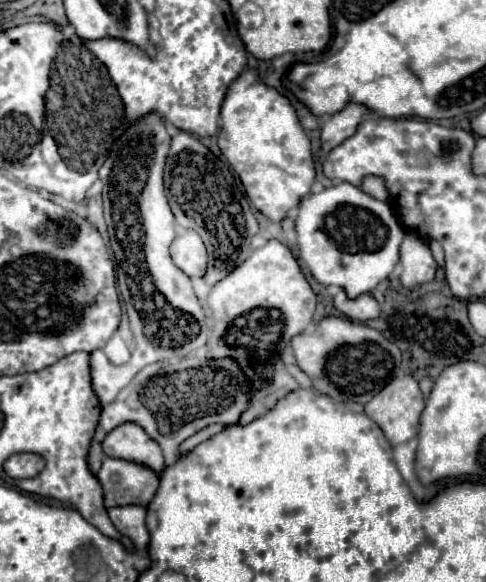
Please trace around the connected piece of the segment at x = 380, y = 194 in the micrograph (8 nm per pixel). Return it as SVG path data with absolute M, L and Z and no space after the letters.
M366 177L362 181L362 191L376 197L378 201L388 201L388 189L386 189L382 177Z

